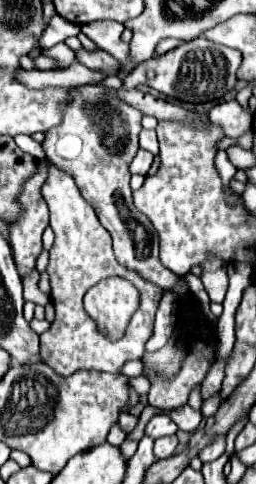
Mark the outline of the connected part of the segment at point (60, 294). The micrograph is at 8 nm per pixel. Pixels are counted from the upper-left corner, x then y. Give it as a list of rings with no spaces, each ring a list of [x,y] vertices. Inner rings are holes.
[[[47,162],[47,180],[41,188],[43,198],[49,206],[51,228],[55,232],[55,242],[51,246],[51,260],[47,264],[47,274],[51,280],[51,300],[55,306],[55,322],[41,336],[41,358],[51,366],[59,376],[71,376],[77,370],[97,370],[109,374],[121,374],[125,362],[141,358],[145,352],[145,342],[153,334],[153,318],[157,304],[161,300],[159,290],[149,282],[143,282],[139,274],[117,264],[111,248],[111,236],[101,226],[95,210],[81,196],[73,176],[65,170],[59,170],[55,164]],[[121,276],[139,288],[141,304],[139,310],[131,316],[129,326],[121,340],[109,340],[101,334],[97,324],[83,310],[85,292],[101,282],[103,278]]]

